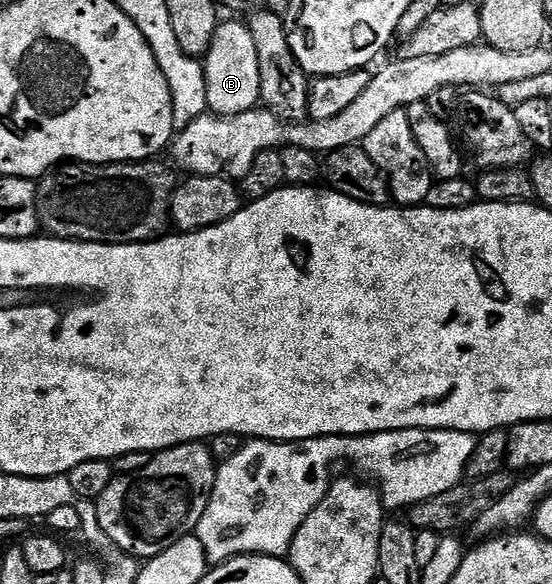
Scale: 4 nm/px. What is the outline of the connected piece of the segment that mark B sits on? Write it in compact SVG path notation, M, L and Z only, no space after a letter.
M244 21L221 22L203 58L208 109L224 119L252 111L262 101L259 51Z

